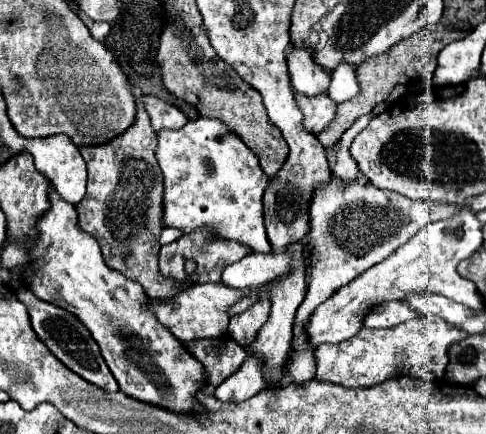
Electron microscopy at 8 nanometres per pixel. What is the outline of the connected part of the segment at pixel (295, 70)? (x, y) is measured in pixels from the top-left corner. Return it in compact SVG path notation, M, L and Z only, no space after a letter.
M290 49L286 59L294 91L308 97L328 91L330 75L318 69L318 65L308 57L308 49Z

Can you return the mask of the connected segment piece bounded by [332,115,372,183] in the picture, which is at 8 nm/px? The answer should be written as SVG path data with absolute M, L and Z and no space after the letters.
M364 115L364 117L360 117L344 135L342 135L342 139L334 145L334 149L332 149L332 155L334 155L334 161L332 161L332 173L340 179L340 181L344 181L344 183L352 183L352 181L356 181L356 177L358 177L358 165L356 165L356 161L352 159L352 155L350 155L350 143L352 143L352 139L368 125L368 121L370 121L372 117L370 115Z

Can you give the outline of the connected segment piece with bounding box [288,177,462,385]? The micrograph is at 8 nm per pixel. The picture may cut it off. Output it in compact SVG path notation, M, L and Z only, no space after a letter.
M336 177L328 185L322 185L318 193L312 197L310 215L312 225L308 233L308 245L314 251L314 263L310 267L310 283L302 305L296 311L294 321L294 347L292 347L292 363L288 367L290 379L294 383L304 383L314 379L316 361L314 349L308 349L308 341L304 341L304 321L308 321L308 313L316 309L324 299L328 299L336 289L354 281L360 273L370 269L372 265L390 257L404 241L412 239L424 225L432 219L444 219L452 213L458 213L462 207L438 203L436 207L426 201L412 201L408 197L400 197L398 193L386 193L376 189L374 185L342 185Z

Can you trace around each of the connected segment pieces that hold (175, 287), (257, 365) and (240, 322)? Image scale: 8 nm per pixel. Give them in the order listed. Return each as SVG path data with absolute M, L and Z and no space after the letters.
M136 105L138 113L136 113L136 121L134 125L120 137L116 137L114 141L110 141L108 145L98 145L98 147L80 147L80 153L86 161L88 167L88 191L84 195L84 199L80 203L76 203L76 211L78 211L78 225L84 233L92 235L104 255L104 261L110 269L122 273L124 277L138 281L144 291L148 293L150 299L162 299L168 301L172 297L176 297L178 293L188 289L186 281L176 281L176 279L168 279L158 271L158 253L160 253L160 233L162 233L162 215L164 215L164 207L162 207L162 171L158 167L158 161L154 157L154 149L156 149L156 131L150 127L150 117L146 113L146 109L140 105Z
M248 353L248 359L240 369L222 381L222 385L216 387L214 395L220 401L246 401L260 393L268 385L268 377L264 371L264 361L260 361L260 355Z
M264 297L264 301L256 301L252 307L248 307L244 313L238 313L230 319L228 325L228 337L234 339L238 345L244 345L244 349L250 347L250 343L256 339L258 331L270 317L270 299Z

